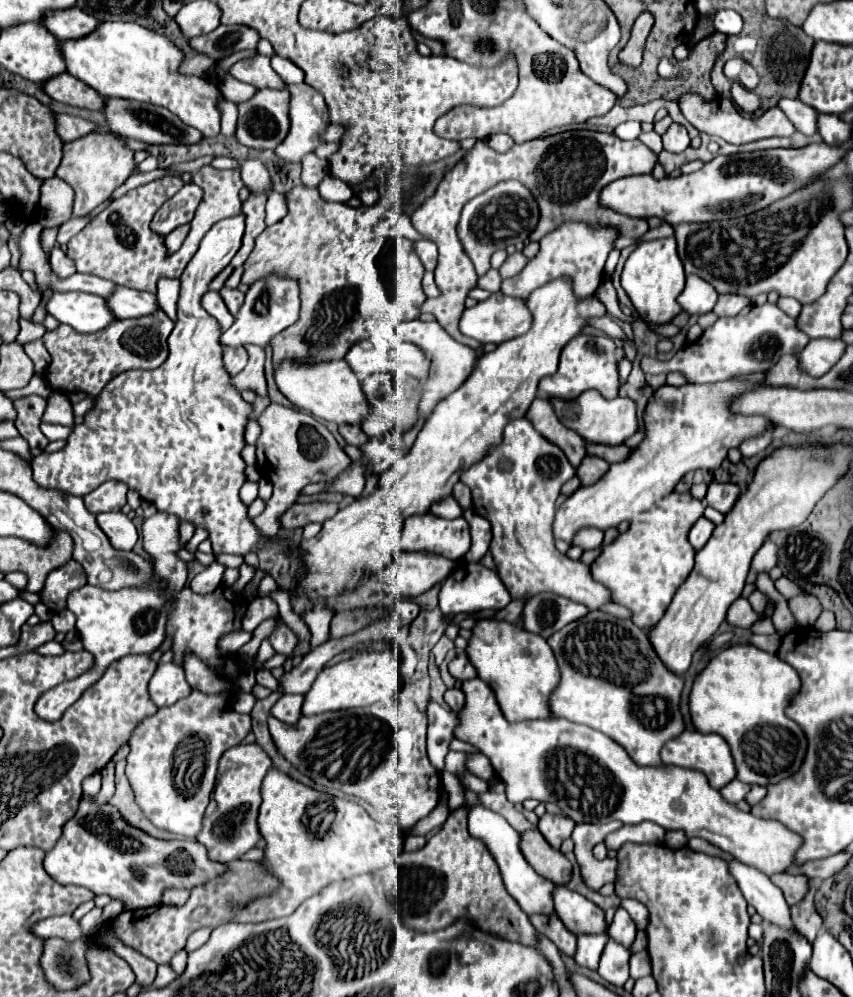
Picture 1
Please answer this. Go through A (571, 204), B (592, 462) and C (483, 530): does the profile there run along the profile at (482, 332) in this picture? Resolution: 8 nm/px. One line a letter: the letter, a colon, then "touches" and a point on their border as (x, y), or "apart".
A: touches (464, 333)
B: apart
C: apart

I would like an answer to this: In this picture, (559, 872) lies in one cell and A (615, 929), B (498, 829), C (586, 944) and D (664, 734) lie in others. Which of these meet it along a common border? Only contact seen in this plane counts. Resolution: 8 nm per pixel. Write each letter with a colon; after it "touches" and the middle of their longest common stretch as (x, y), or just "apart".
A: apart
B: touches (531, 864)
C: apart
D: apart

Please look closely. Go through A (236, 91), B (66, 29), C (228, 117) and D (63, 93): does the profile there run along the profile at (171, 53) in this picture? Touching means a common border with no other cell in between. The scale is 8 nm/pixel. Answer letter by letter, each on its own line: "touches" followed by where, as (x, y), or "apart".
A: touches (219, 91)
B: touches (82, 35)
C: touches (219, 113)
D: touches (84, 83)

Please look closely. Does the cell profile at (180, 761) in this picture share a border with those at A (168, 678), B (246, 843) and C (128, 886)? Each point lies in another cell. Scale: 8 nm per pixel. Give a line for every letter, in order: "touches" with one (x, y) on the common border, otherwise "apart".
A: touches (177, 702)
B: touches (213, 787)
C: touches (186, 838)

